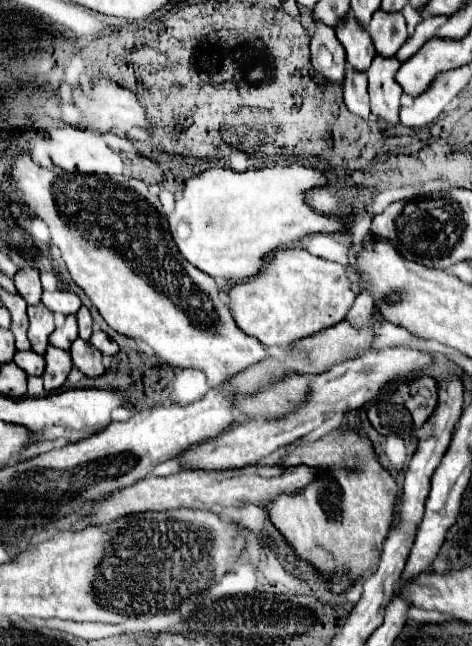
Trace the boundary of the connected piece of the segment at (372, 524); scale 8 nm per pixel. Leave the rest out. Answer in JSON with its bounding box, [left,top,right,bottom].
[267,427,399,593]

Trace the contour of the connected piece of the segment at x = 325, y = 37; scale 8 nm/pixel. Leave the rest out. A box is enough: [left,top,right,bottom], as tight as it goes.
[311,23,345,83]

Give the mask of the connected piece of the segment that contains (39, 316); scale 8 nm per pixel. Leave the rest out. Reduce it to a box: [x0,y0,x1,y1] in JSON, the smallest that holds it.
[27,303,55,355]

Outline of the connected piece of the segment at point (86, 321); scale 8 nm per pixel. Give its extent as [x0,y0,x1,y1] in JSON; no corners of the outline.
[77,307,93,341]

